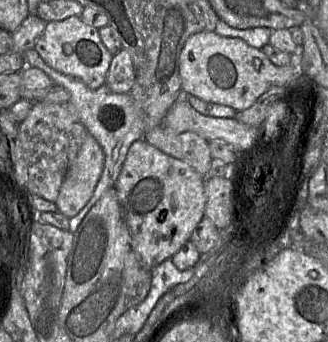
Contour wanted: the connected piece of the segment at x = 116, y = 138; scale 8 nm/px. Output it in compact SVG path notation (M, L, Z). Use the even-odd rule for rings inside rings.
M35 49L24 52L22 56L28 66L42 70L56 85L64 87L69 92L69 102L75 107L88 133L98 141L104 152L103 171L91 199L77 215L69 219L69 231L74 233L85 215L100 199L103 193L115 187L130 146L135 141L144 137L144 122L141 120L141 113L130 93L114 93L106 83L98 89L92 90L81 80L64 75L48 66Z

